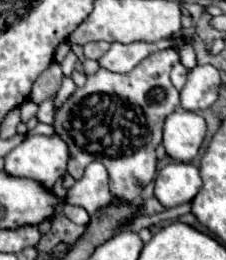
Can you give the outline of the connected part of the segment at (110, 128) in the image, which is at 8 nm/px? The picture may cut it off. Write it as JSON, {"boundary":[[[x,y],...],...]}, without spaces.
{"boundary":[[[165,50],[163,54],[147,56],[127,74],[101,68],[99,74],[87,76],[87,84],[77,88],[57,110],[53,128],[69,146],[71,158],[67,172],[75,180],[83,176],[89,162],[99,160],[109,170],[111,194],[127,202],[139,202],[143,186],[157,172],[155,148],[161,142],[163,122],[181,106],[179,92],[169,80],[169,72],[177,62],[177,50]]]}

